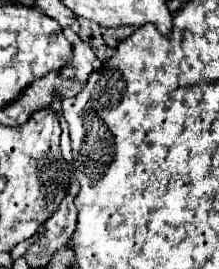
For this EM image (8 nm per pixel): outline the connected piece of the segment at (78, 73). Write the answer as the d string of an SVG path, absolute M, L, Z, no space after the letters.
M78 41L76 45L72 45L72 59L68 65L62 67L62 75L64 77L74 77L78 81L86 81L86 77L92 73L92 61L96 59L90 43L86 41Z

